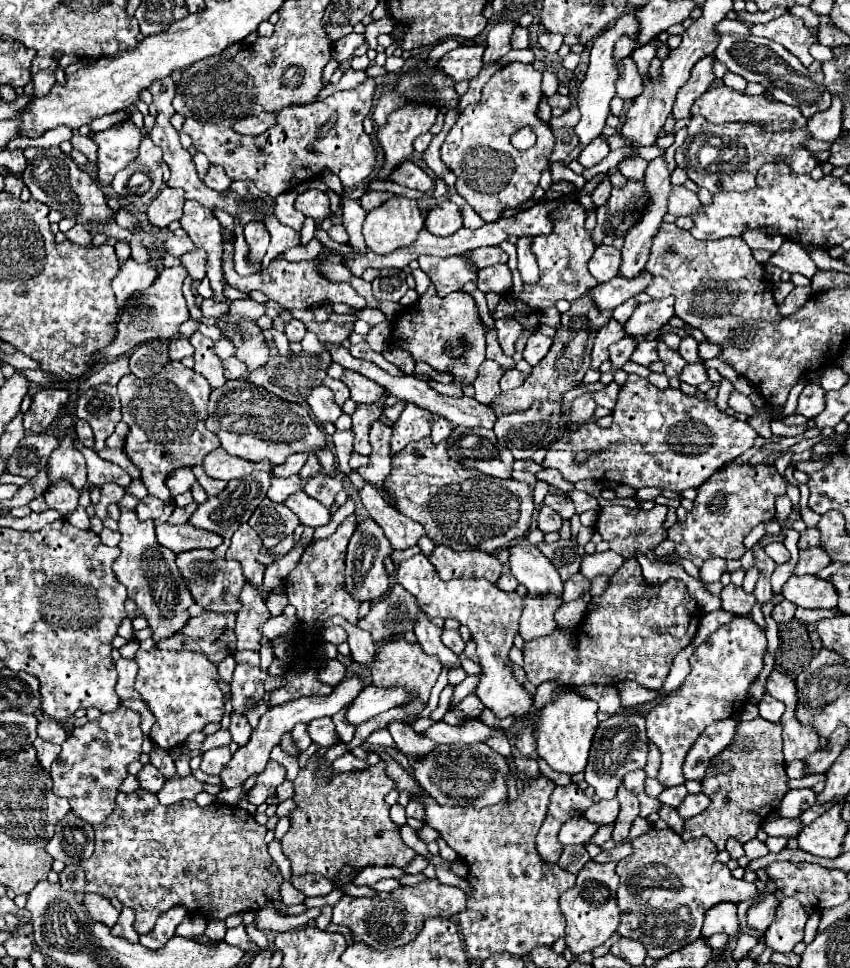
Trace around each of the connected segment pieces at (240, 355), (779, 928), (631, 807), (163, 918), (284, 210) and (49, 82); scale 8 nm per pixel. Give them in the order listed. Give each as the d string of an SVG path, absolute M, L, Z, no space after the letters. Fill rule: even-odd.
M222 314L216 320L216 326L222 330L222 338L230 340L236 348L234 356L248 366L248 370L256 370L268 364L270 348L262 336L262 330L254 320L240 320L238 324L226 322L228 314Z
M784 898L776 910L774 922L764 932L764 942L774 952L792 952L792 948L804 936L804 924L808 914L794 898Z
M620 784L618 788L618 800L620 800L620 814L614 822L614 832L612 832L612 840L616 842L628 838L630 826L638 818L638 812L640 812L638 796L632 790L628 790L624 784Z
M174 906L168 912L160 914L156 920L156 926L148 934L140 936L140 944L152 944L152 946L156 944L156 948L164 946L164 942L174 934L176 926L186 918L186 914L188 914L188 908L184 906Z
M290 190L288 194L280 194L278 198L274 198L274 216L282 224L300 230L302 228L302 222L304 222L304 216L294 208L296 196L298 196L298 192L296 190Z
M42 70L34 74L34 96L46 96L50 92L50 88L56 84L56 78L50 70Z

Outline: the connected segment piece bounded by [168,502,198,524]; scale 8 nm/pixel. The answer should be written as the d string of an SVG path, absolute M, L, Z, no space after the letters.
M192 502L192 504L184 506L184 508L176 508L174 514L170 516L168 524L184 524L184 522L188 522L188 518L192 516L192 512L194 512L196 508L198 508L198 502Z

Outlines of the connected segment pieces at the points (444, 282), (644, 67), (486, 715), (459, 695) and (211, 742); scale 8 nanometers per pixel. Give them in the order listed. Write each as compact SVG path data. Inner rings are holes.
M420 256L418 258L422 272L428 274L432 280L436 294L440 298L458 292L466 282L472 282L474 270L464 262L462 256L452 256L452 258L436 258L436 256Z
M652 40L652 42L648 42L646 46L642 46L640 50L634 50L634 52L632 52L632 58L634 58L634 62L638 64L640 74L644 76L644 84L646 84L646 82L650 82L648 66L650 66L652 58L656 56L656 50L658 50L658 44L656 44L656 40Z
M488 708L482 710L482 714L478 716L478 720L480 720L482 724L486 724L488 728L502 728L502 730L504 730L504 728L508 730L508 728L514 724L514 718L504 718L504 720L500 720L500 718L496 718Z
M476 674L476 676L466 676L466 678L454 688L454 696L452 696L450 708L456 708L468 694L472 694L472 692L478 688L478 682L480 682L480 674Z
M218 730L216 734L212 734L212 736L208 736L208 738L204 740L204 744L202 744L202 750L206 752L206 750L210 750L210 748L228 746L230 742L232 742L232 736L230 736L230 732L228 732L228 730Z

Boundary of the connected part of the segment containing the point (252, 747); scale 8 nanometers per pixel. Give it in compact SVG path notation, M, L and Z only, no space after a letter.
M352 676L352 678L346 678L342 680L338 686L334 686L332 694L326 696L326 698L320 698L320 696L304 696L300 700L292 700L292 702L286 702L286 704L280 704L280 706L272 706L268 708L268 712L260 718L258 726L252 730L252 736L248 740L246 746L238 748L232 756L232 760L228 762L228 766L220 772L220 780L222 780L222 790L230 790L230 788L236 788L240 784L244 784L252 774L262 774L264 768L266 768L266 762L270 760L270 752L274 746L280 744L282 736L292 732L292 728L298 724L298 722L310 722L312 718L322 718L322 716L334 716L336 712L340 712L344 706L348 706L356 694L364 688L364 682L362 678L358 676Z

